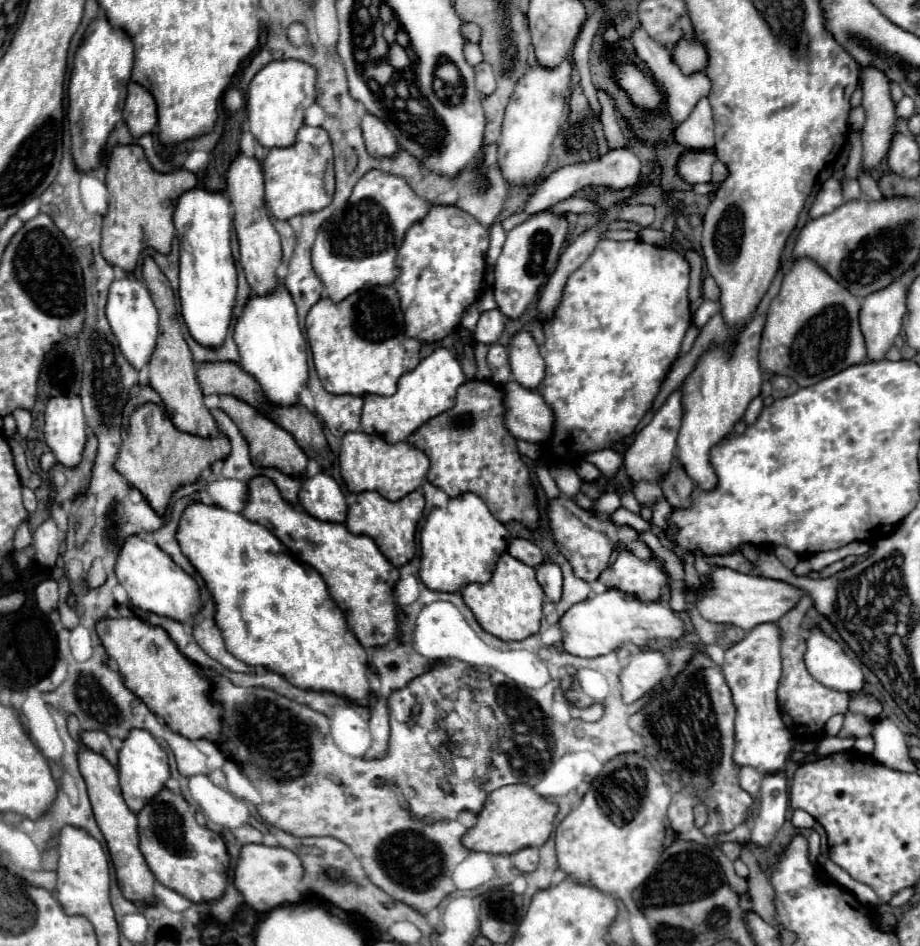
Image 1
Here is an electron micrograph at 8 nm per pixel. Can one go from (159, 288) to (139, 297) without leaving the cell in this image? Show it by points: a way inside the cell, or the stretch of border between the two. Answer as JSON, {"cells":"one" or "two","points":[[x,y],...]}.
{"cells":"two","points":[[141,279],[145,282],[145,287],[149,290],[151,299],[158,311],[159,336],[157,337],[154,355],[149,363]]}

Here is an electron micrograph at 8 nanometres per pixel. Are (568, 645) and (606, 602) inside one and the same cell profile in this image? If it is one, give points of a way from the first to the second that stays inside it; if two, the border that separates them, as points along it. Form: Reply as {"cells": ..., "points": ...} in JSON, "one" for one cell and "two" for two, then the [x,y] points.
{"cells":"one","points":[[574,635]]}

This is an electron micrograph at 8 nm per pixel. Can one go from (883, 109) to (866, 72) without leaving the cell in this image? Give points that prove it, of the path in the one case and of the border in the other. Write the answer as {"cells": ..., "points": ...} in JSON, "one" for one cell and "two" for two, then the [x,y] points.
{"cells":"one","points":[[876,90]]}

